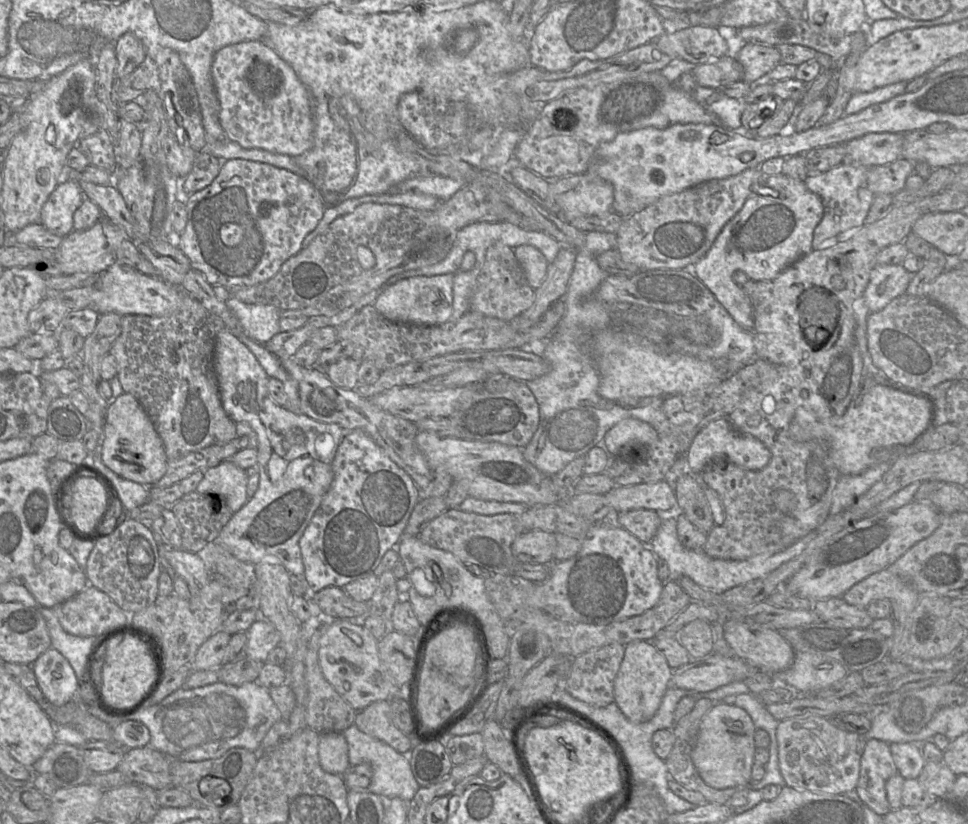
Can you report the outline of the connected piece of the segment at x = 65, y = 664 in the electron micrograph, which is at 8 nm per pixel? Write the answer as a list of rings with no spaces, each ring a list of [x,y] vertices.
[[[49,648],[31,665],[37,684],[46,700],[63,706],[78,695],[78,679],[68,660]]]

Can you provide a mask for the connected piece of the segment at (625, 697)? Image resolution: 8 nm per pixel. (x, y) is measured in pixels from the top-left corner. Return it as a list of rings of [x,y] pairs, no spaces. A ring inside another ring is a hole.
[[[634,640],[626,645],[619,672],[614,681],[614,701],[633,723],[649,721],[657,712],[670,686],[673,669],[652,641]]]

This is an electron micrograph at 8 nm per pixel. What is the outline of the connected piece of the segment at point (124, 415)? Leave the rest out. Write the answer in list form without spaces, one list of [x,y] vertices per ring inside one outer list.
[[[124,392],[108,403],[101,458],[119,476],[146,487],[151,487],[166,473],[168,458],[163,442],[141,404],[129,393]]]

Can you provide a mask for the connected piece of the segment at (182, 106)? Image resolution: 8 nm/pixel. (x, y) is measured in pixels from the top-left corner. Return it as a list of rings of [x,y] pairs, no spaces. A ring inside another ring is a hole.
[[[163,49],[157,55],[157,69],[160,79],[159,98],[162,99],[169,131],[181,136],[197,153],[207,145],[207,136],[202,123],[200,104],[192,78],[181,61],[179,54],[171,49]]]

